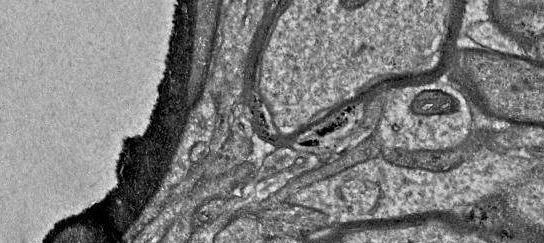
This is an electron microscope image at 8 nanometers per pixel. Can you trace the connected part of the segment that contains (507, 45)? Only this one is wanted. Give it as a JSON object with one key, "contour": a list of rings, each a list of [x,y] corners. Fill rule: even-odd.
{"contour":[[[489,20],[473,24],[468,28],[467,36],[479,45],[505,55],[527,54],[519,42],[513,37],[501,33]]]}

